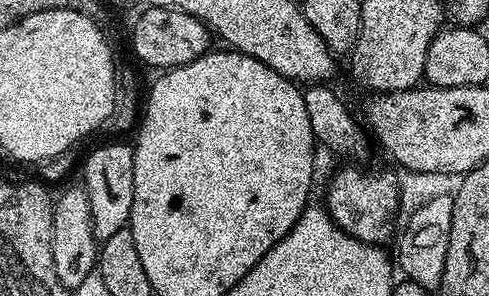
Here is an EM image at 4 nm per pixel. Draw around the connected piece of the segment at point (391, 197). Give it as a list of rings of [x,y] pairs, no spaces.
[[[354,165],[342,167],[330,179],[330,188],[326,191],[324,206],[330,219],[344,233],[356,237],[365,243],[386,245],[395,234],[394,218],[398,215],[398,179],[390,171],[379,175],[365,175],[357,171]]]

